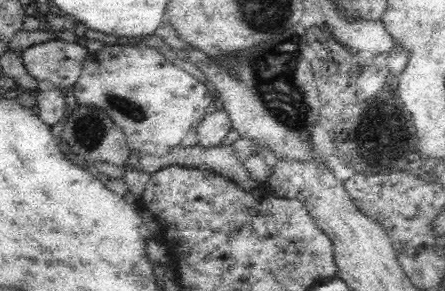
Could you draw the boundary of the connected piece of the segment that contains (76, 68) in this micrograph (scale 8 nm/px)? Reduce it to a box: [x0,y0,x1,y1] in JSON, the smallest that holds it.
[19,38,89,90]

